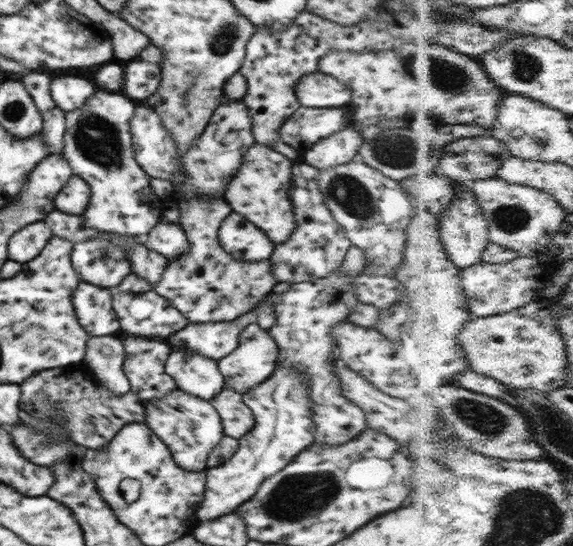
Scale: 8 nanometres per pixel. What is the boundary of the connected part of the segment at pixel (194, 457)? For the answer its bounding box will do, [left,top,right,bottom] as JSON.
[142,388,225,472]

